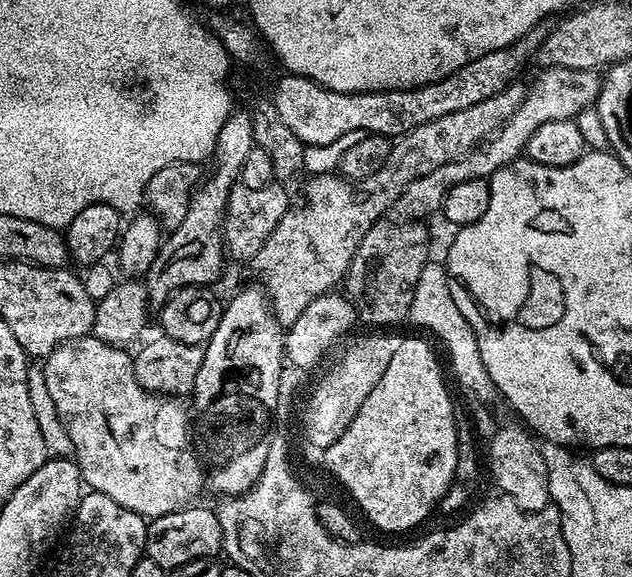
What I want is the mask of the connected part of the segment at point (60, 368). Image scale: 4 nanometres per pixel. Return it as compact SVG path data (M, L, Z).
M86 336L79 337L77 341L69 341L66 345L60 345L48 357L43 358L42 368L46 379L47 390L54 399L54 405L58 411L58 417L64 424L65 431L70 435L70 441L73 443L73 454L75 460L80 466L80 476L83 484L87 486L91 492L101 493L102 495L110 495L110 499L114 499L114 503L122 503L122 507L126 507L130 511L134 511L140 517L151 519L161 517L167 513L173 513L179 509L187 509L193 504L192 501L199 495L203 489L206 489L206 477L200 474L200 465L196 462L196 457L192 454L192 449L188 446L188 413L180 406L181 402L174 397L163 397L155 393L148 393L138 383L135 378L135 367L133 358L124 354L127 353L123 348L115 345L107 345L104 341L100 341L97 337Z

